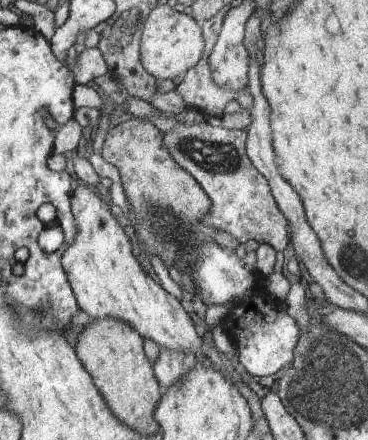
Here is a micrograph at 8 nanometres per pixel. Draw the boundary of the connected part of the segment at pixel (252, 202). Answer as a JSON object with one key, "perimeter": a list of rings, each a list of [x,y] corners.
{"perimeter":[[[181,122],[174,132],[166,133],[166,146],[168,146],[170,154],[178,160],[178,164],[181,164],[186,172],[196,178],[202,188],[205,188],[206,194],[213,200],[212,212],[206,216],[205,224],[226,231],[240,242],[256,240],[259,243],[272,245],[278,252],[284,252],[291,241],[289,220],[278,206],[269,180],[261,172],[258,172],[257,166],[250,158],[247,152],[248,142],[249,131],[247,129],[230,130],[224,127],[215,127],[209,122],[191,126]]]}

